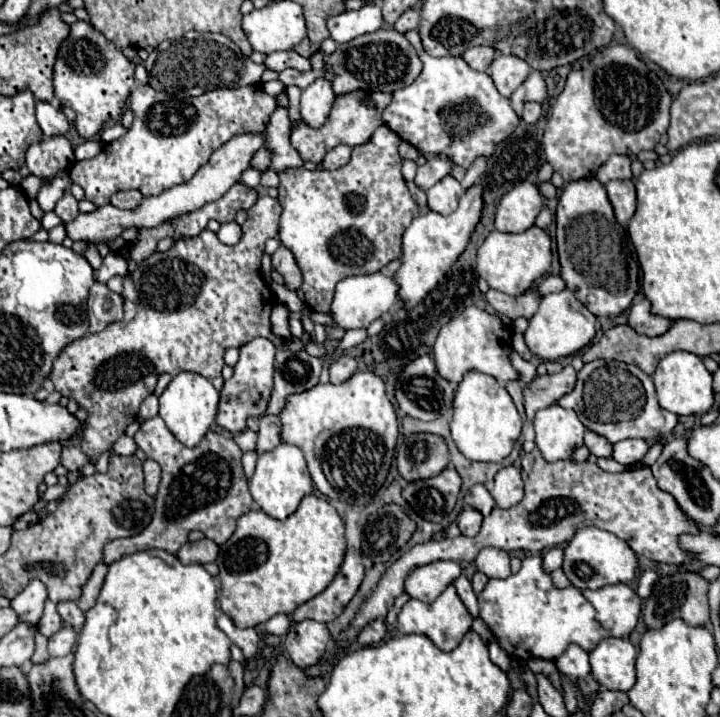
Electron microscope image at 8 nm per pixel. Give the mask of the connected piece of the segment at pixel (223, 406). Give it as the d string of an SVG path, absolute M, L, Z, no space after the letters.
M255 338L241 348L239 362L235 364L235 374L231 380L225 382L219 400L219 412L215 424L223 426L227 432L237 434L245 430L245 420L249 416L261 416L267 408L271 388L273 388L273 362L275 362L277 346L267 338Z

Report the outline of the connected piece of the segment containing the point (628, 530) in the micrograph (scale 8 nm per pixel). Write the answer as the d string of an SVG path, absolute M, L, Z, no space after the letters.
M535 448L529 454L521 456L521 474L525 482L525 498L513 508L493 508L489 516L485 516L481 532L475 538L457 536L453 540L429 540L425 544L413 546L405 552L381 578L377 590L371 598L365 600L363 608L355 614L351 622L351 630L341 634L341 642L337 652L349 646L359 630L373 622L377 616L385 616L387 610L393 606L395 598L403 594L403 580L407 572L415 566L423 566L435 560L457 560L457 562L471 562L477 558L479 550L485 546L495 546L507 552L513 550L529 550L529 552L543 552L557 544L565 544L571 540L575 530L583 526L595 526L615 534L617 538L625 540L635 554L647 556L655 562L667 564L687 564L691 562L689 554L679 548L677 536L683 532L699 532L695 526L677 506L675 498L667 492L657 488L657 482L649 468L629 468L617 474L603 472L597 464L591 462L571 462L571 460L557 460L547 462L541 452Z

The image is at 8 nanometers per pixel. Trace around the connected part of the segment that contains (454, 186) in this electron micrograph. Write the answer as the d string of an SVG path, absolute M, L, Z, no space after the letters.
M445 176L441 182L437 182L435 186L431 186L427 190L429 208L447 216L457 208L457 202L459 202L461 194L463 194L461 184L453 176Z

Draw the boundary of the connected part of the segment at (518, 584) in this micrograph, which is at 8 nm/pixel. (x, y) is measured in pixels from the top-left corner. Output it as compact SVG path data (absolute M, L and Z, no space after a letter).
M541 556L523 558L521 570L511 574L509 578L491 578L489 584L479 598L479 616L487 622L497 642L501 640L501 648L509 654L509 658L545 658L557 660L567 644L577 642L585 650L593 650L597 642L609 638L609 630L597 622L597 610L589 606L585 594L569 586L565 590L557 590L551 584L551 576L543 572Z

